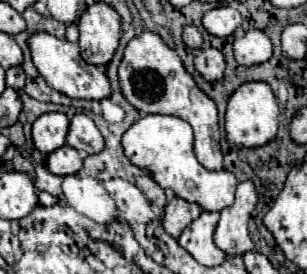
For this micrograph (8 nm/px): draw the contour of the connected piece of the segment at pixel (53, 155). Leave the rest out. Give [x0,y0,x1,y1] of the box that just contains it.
[45,145,83,177]

